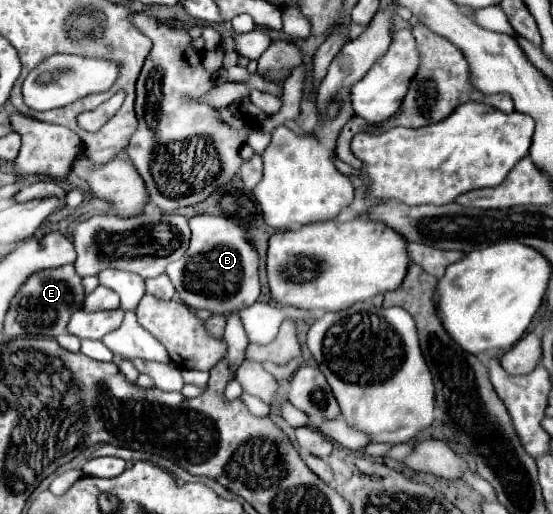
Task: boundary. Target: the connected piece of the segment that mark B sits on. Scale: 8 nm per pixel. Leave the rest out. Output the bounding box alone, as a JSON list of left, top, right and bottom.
[166,214,260,314]

